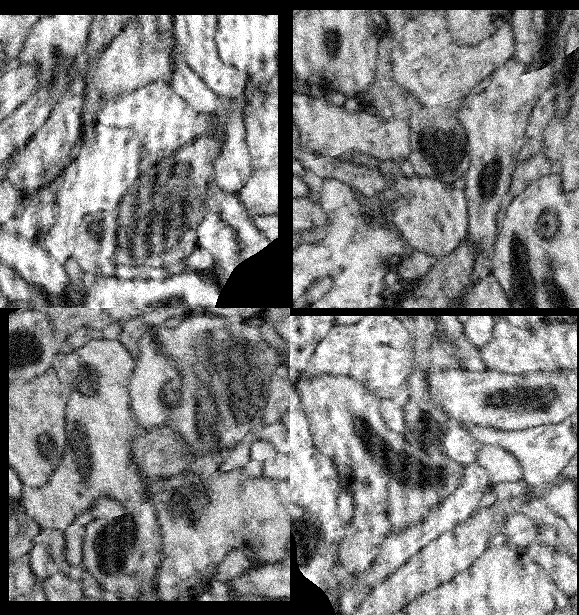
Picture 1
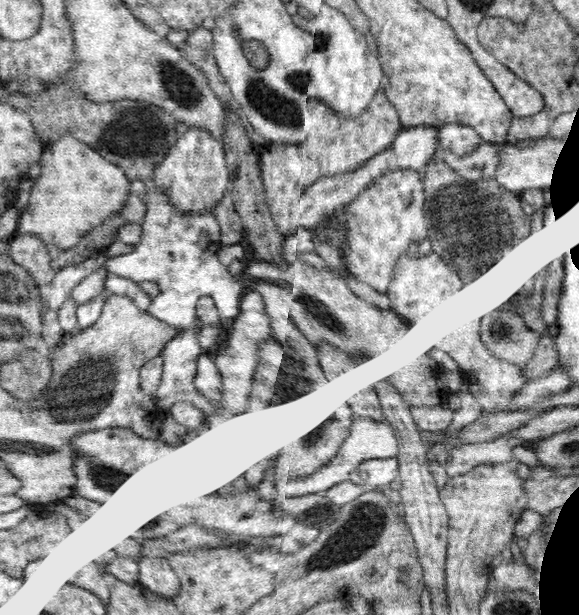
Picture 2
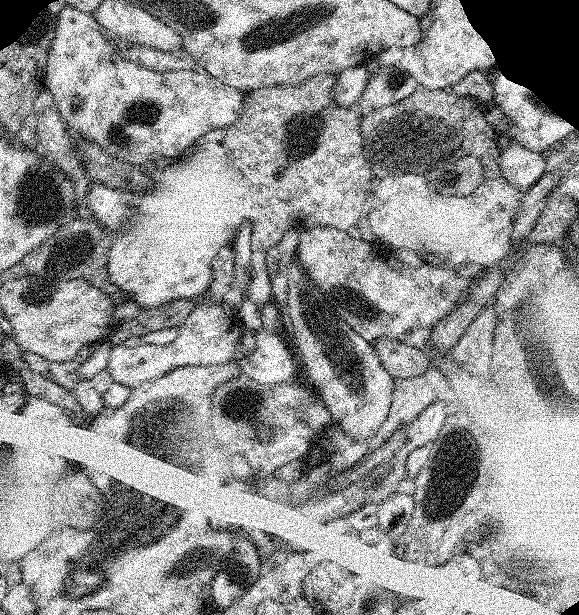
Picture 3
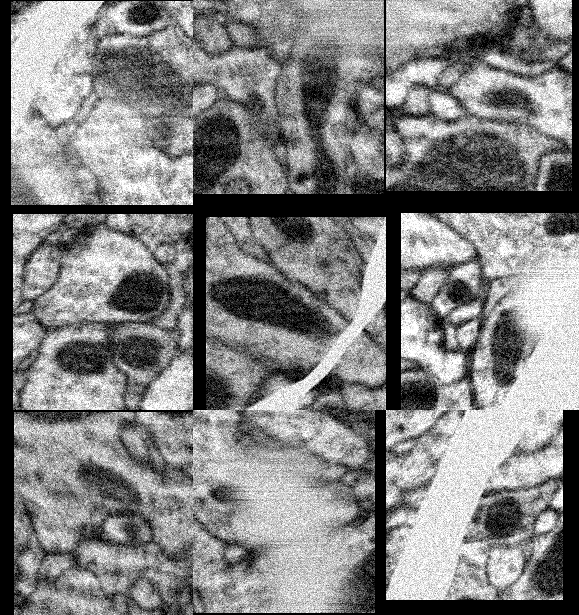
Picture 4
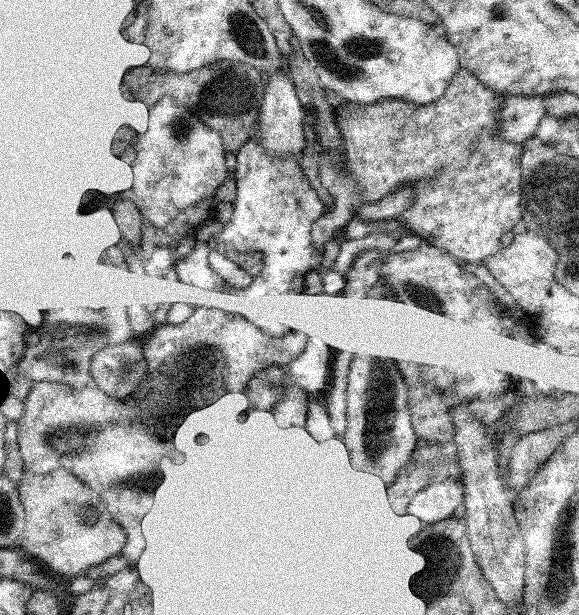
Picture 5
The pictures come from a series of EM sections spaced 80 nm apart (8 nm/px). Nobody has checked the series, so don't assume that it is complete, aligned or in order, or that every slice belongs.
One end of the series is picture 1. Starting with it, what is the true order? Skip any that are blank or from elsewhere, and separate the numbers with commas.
1, 2, 5, 3, 4

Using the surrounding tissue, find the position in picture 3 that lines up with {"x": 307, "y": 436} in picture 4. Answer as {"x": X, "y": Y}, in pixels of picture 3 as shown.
{"x": 137, "y": 31}

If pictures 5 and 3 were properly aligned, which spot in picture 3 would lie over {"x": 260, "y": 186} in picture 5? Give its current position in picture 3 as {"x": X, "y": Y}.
{"x": 143, "y": 273}

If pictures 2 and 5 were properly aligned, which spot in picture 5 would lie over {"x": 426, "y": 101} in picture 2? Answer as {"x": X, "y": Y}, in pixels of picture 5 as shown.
{"x": 518, "y": 73}

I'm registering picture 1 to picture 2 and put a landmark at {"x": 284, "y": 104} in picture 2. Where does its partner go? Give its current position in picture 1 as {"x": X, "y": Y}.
{"x": 526, "y": 271}

